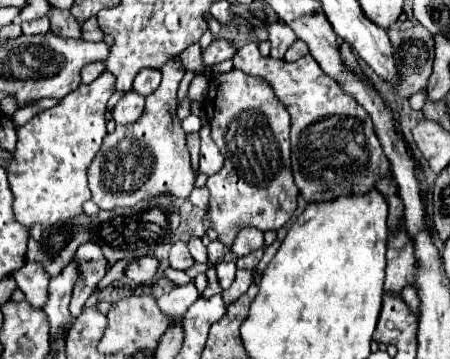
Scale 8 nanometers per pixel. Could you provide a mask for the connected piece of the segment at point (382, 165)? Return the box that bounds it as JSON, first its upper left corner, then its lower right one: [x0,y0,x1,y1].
[234,43,390,203]

